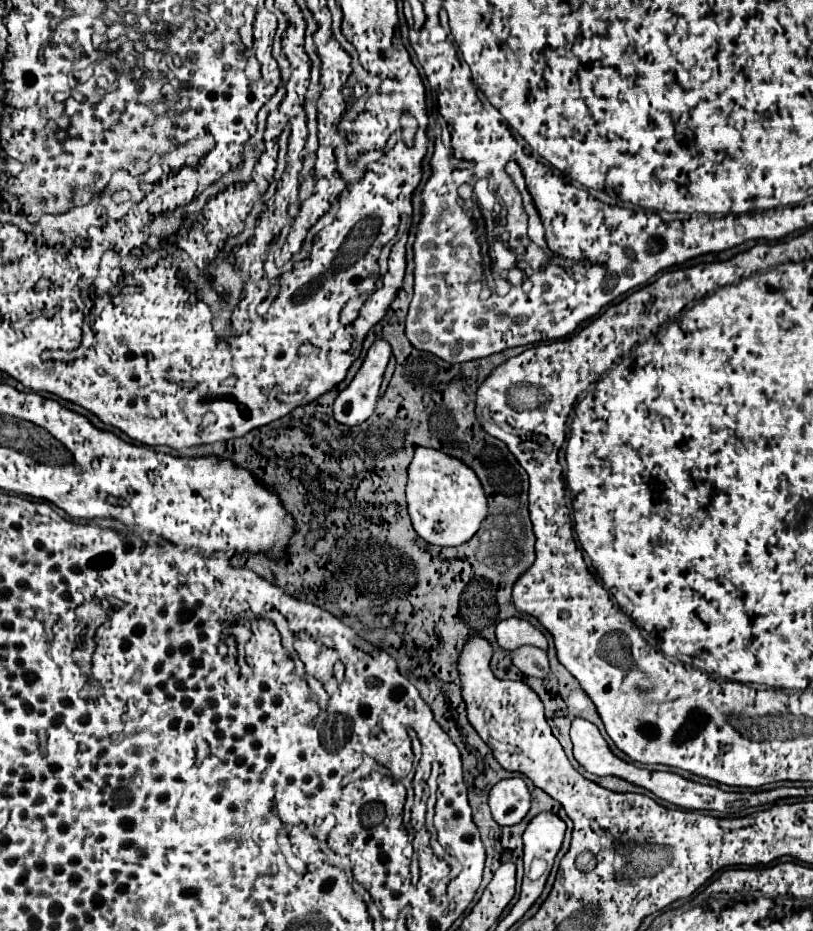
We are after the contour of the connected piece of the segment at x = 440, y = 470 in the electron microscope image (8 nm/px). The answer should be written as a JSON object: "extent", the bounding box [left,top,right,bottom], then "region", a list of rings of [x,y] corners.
{"extent":[407,449,487,547],"region":[[[417,449],[409,465],[407,503],[413,529],[431,545],[457,547],[467,543],[487,517],[485,489],[461,459],[449,457],[439,449]]]}

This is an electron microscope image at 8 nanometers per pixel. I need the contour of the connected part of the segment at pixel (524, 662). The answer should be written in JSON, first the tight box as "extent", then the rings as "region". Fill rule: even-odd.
{"extent":[511,647,549,677],"region":[[[519,647],[517,651],[511,653],[513,665],[521,669],[521,673],[529,675],[529,677],[547,677],[549,675],[549,661],[547,661],[547,653],[539,647]]]}

